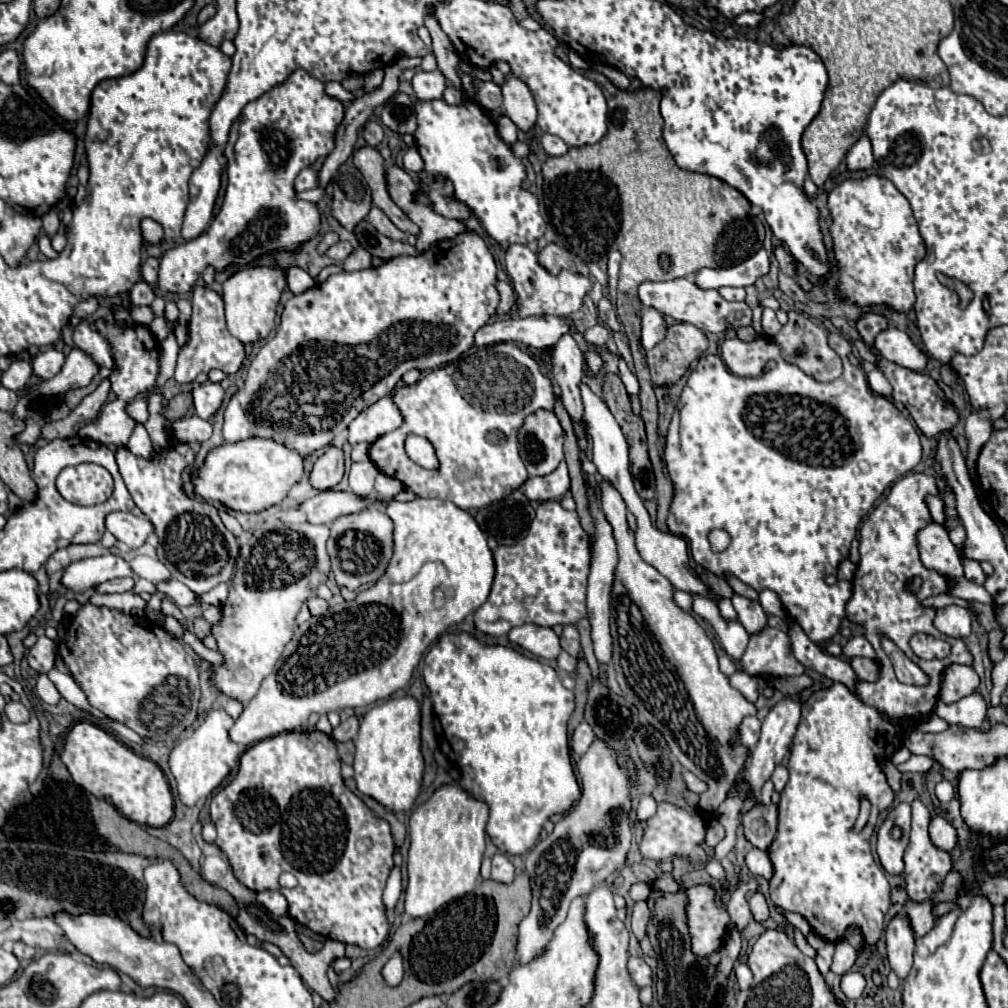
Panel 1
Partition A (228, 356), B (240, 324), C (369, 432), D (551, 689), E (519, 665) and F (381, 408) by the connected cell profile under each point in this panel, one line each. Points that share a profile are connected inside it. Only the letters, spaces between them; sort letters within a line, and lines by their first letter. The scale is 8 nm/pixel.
A
B
C F
D E

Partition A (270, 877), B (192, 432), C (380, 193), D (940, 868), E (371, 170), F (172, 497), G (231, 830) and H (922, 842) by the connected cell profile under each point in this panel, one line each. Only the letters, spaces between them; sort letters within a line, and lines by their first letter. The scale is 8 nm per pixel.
A G
B
C E
D H
F

